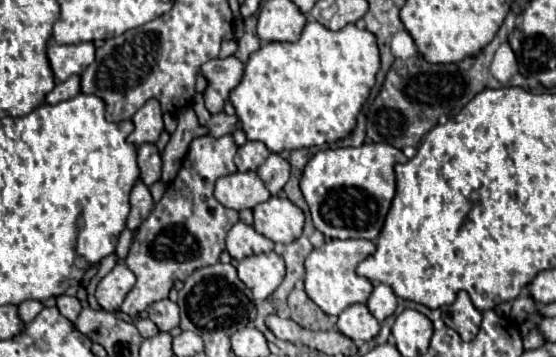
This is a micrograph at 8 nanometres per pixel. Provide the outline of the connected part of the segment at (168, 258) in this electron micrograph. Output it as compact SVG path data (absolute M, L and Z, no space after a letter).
M232 135L198 137L192 141L180 173L168 183L166 193L156 203L150 217L140 225L124 265L136 275L136 285L122 303L122 311L136 317L154 301L166 299L174 281L184 281L196 269L214 265L224 251L226 233L238 223L238 213L220 205L214 197L218 177L236 173L234 155L238 145Z

